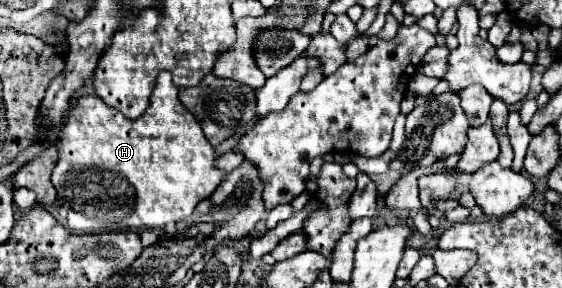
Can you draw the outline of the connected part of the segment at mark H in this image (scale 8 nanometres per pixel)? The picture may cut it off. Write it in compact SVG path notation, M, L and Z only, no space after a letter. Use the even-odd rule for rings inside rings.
M160 72L158 74L158 82L156 82L156 88L152 92L152 100L150 100L150 106L148 110L136 118L136 120L128 120L124 118L118 110L106 106L98 96L94 94L88 94L88 96L82 96L78 100L78 106L68 114L68 118L64 120L64 128L60 132L60 162L56 164L56 170L52 172L52 184L56 186L58 190L58 202L62 208L66 208L68 212L68 228L74 232L74 234L100 234L104 230L156 230L156 228L164 228L168 222L178 222L178 220L184 220L188 218L194 208L198 206L200 200L206 200L214 194L214 190L220 186L220 182L224 180L224 172L220 168L216 168L216 150L210 146L210 142L206 140L204 132L202 132L202 124L194 118L194 114L180 104L180 98L178 98L178 86L172 82L172 74L170 72Z

